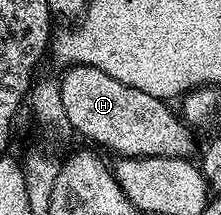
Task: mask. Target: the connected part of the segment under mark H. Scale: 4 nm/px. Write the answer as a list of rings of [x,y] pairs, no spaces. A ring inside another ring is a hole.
[[[68,65],[58,79],[61,104],[65,108],[66,125],[72,126],[83,138],[88,138],[96,147],[116,150],[116,155],[124,158],[186,158],[192,157],[195,138],[192,127],[182,121],[178,113],[170,110],[162,98],[154,98],[138,88],[129,87],[112,76],[107,76],[100,68],[83,65]]]

